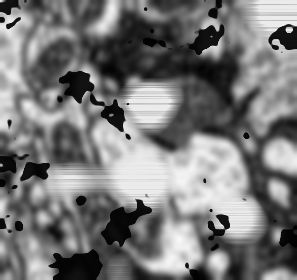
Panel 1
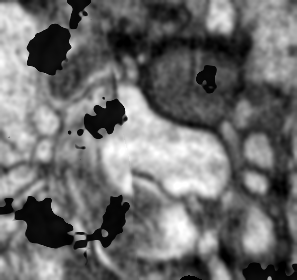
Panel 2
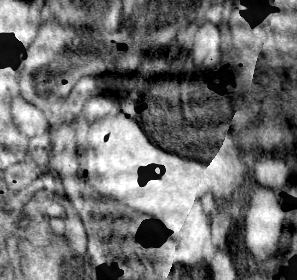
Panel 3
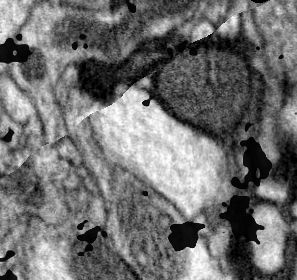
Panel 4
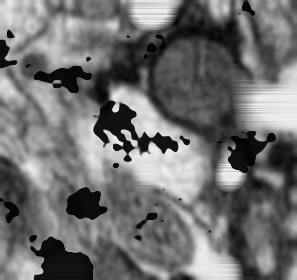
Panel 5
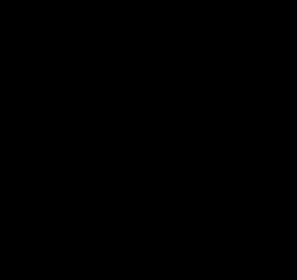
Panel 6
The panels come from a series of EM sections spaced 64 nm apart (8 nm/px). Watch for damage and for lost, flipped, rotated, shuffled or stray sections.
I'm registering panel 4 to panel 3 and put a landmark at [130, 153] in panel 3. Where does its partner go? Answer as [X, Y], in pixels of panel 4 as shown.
[142, 120]

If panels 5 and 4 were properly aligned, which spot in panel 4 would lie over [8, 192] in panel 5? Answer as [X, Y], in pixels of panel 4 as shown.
[21, 183]

